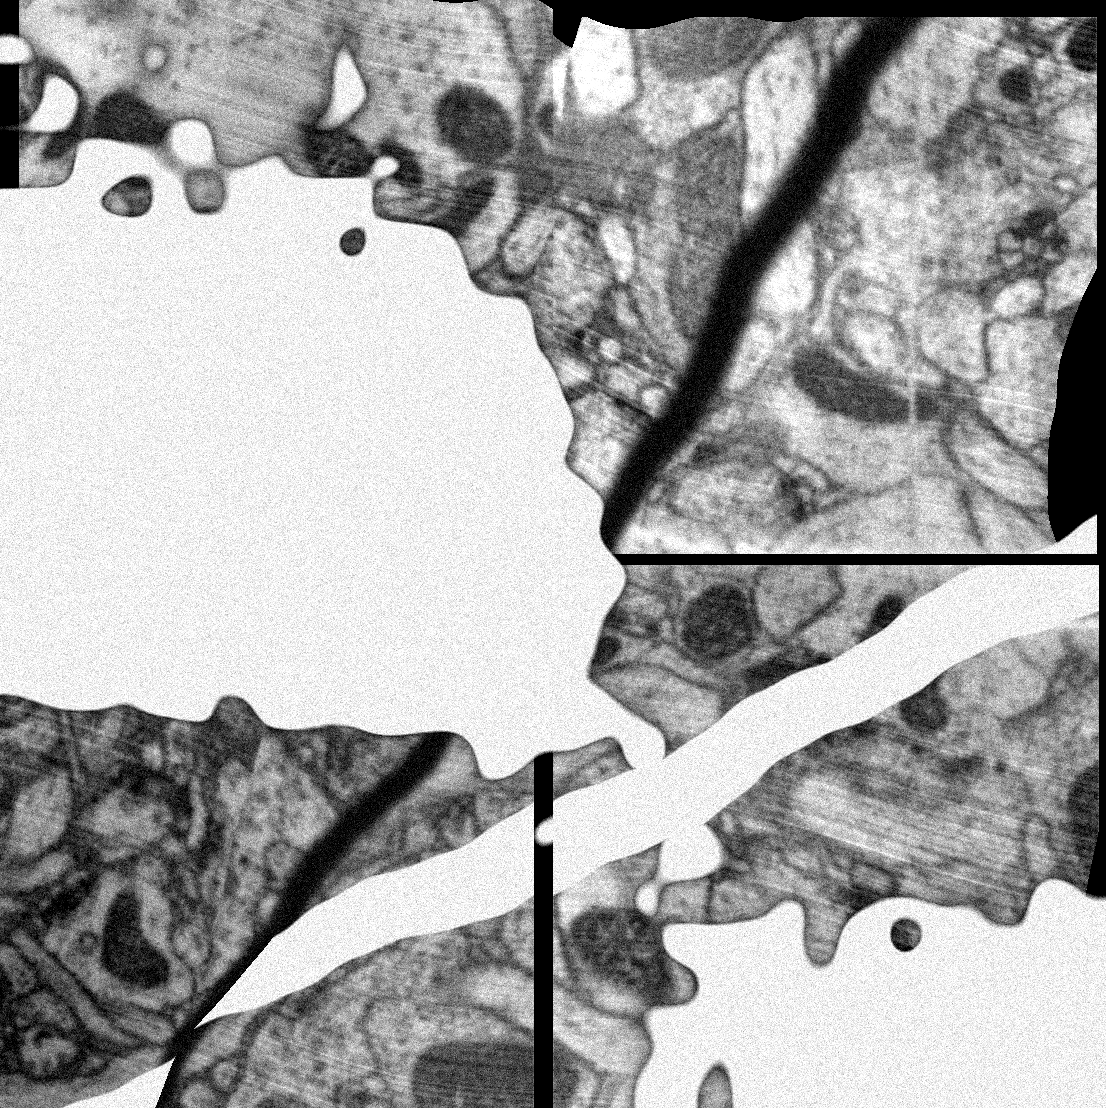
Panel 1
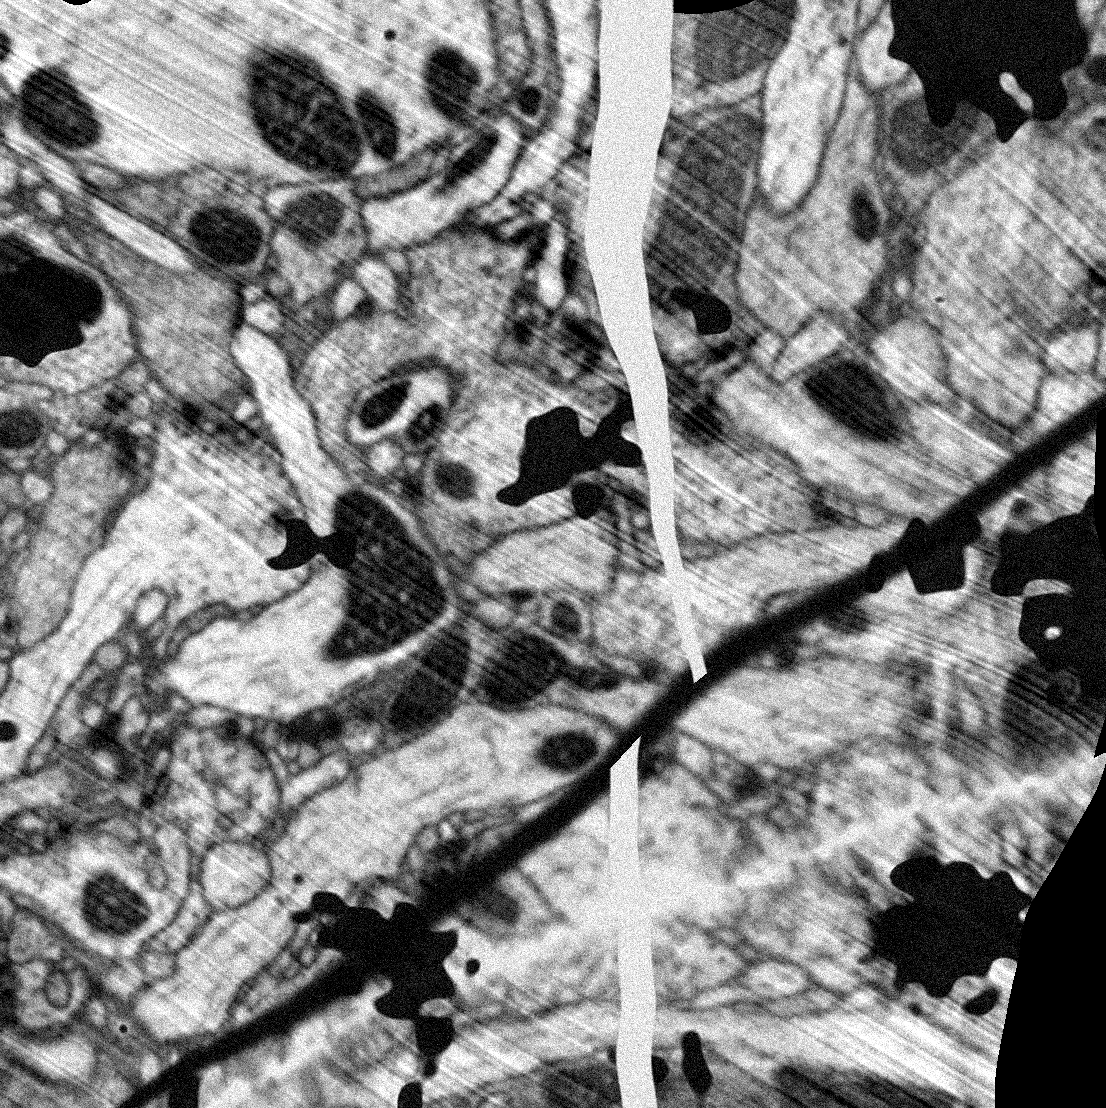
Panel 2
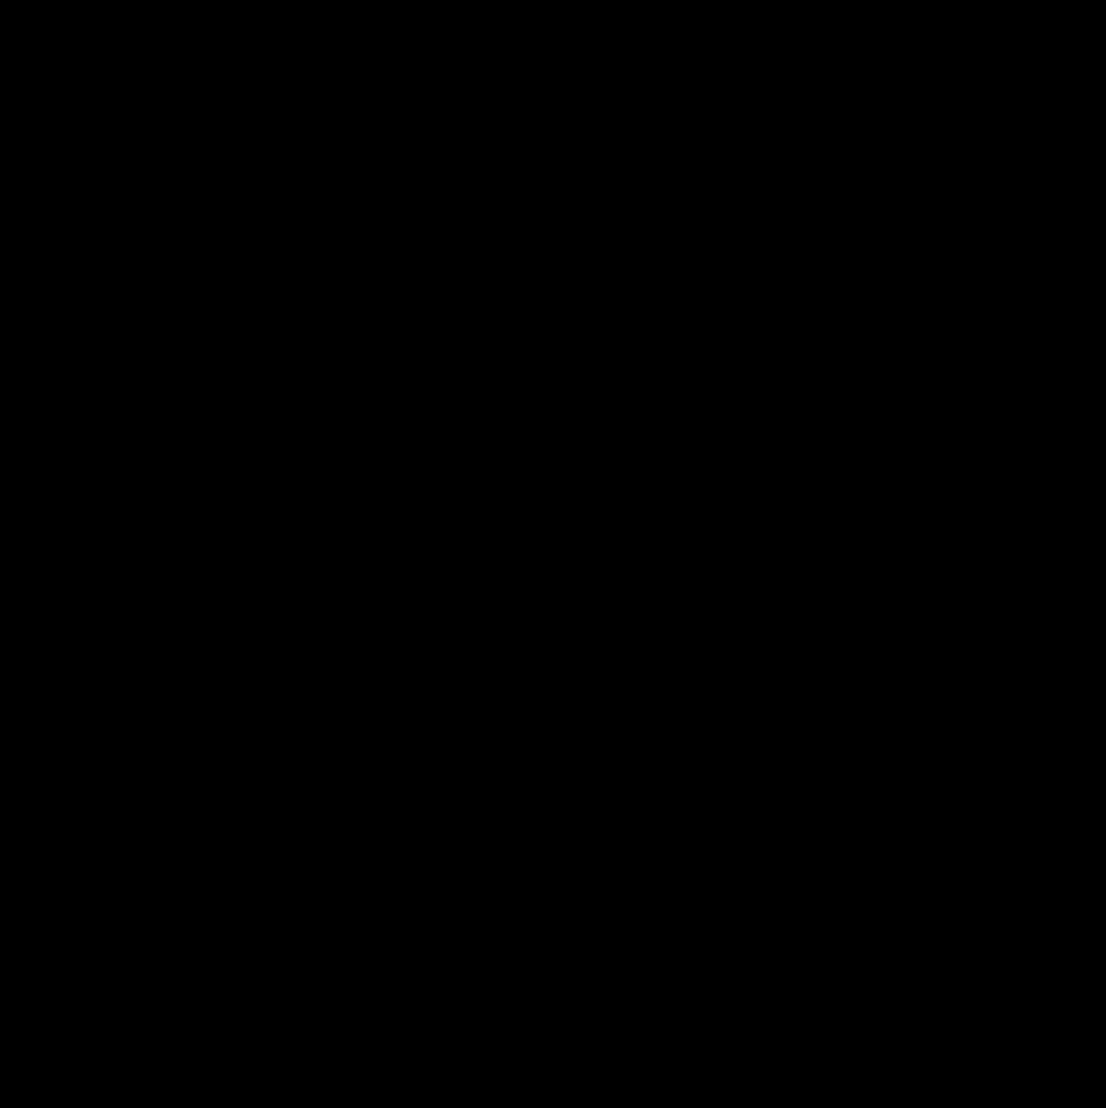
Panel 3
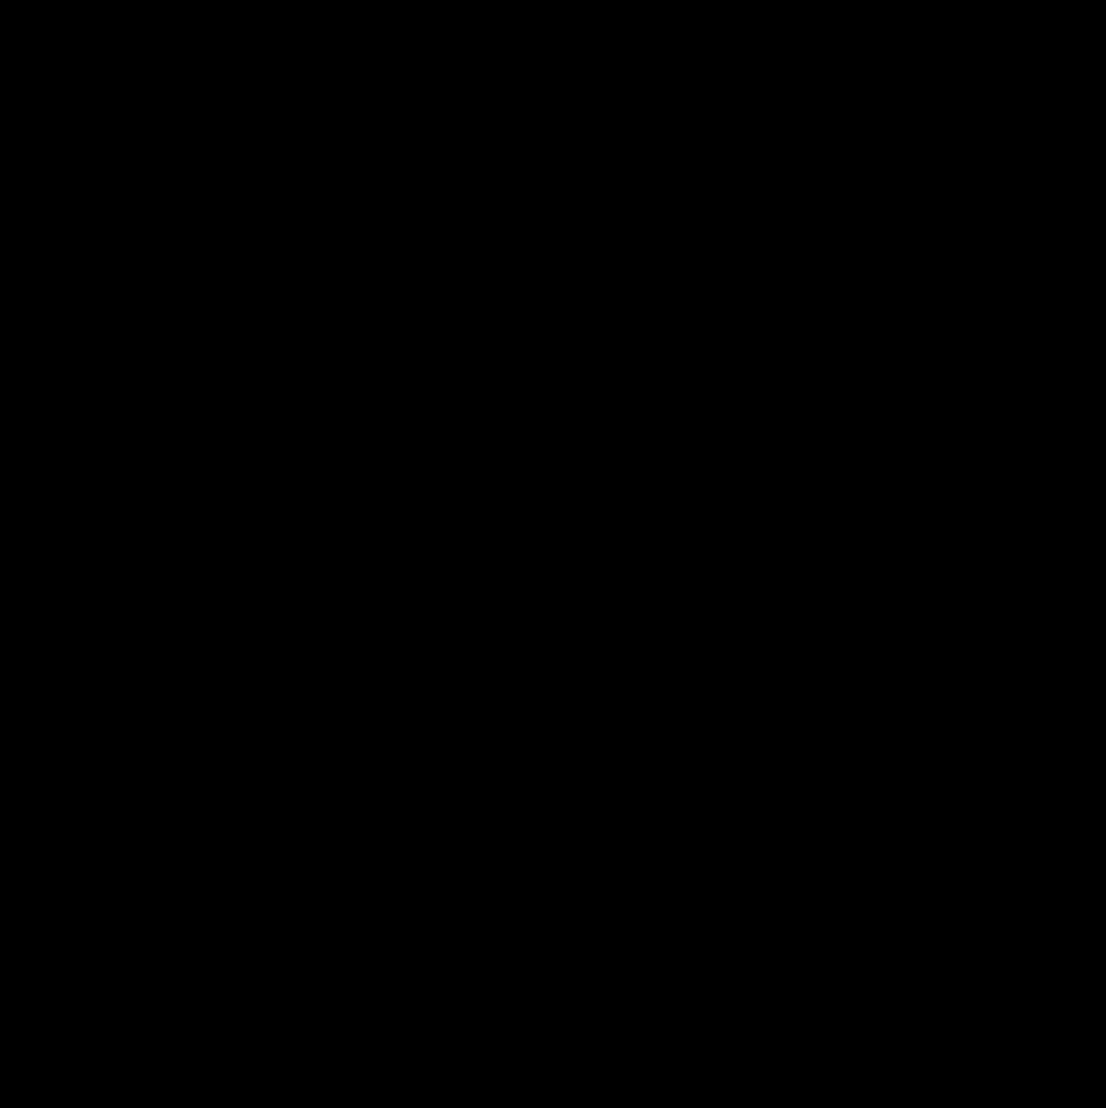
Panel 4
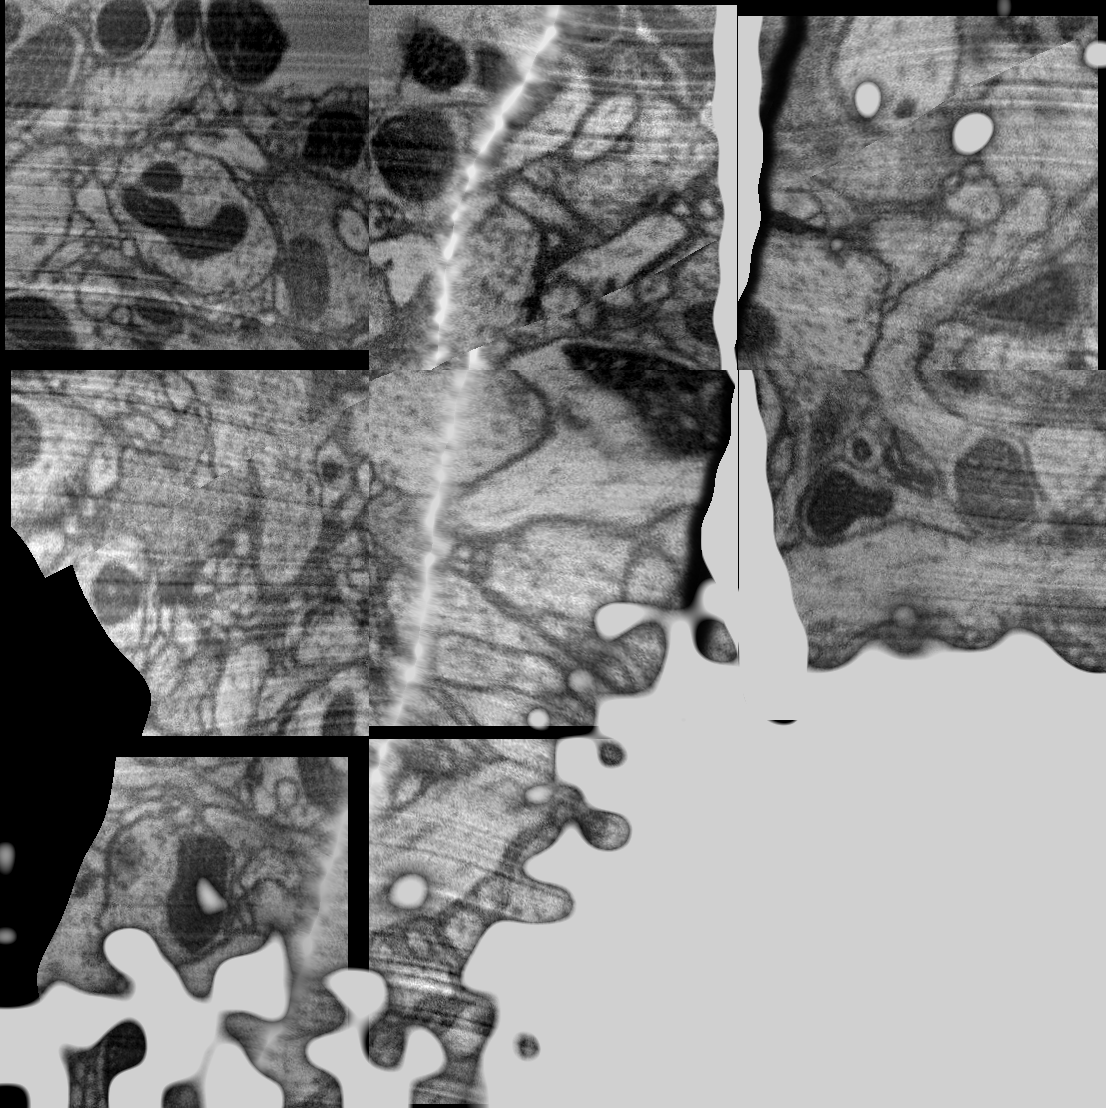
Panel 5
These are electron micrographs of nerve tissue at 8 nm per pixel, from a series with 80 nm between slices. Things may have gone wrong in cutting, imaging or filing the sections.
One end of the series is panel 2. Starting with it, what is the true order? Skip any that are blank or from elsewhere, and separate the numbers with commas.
2, 1, 5

